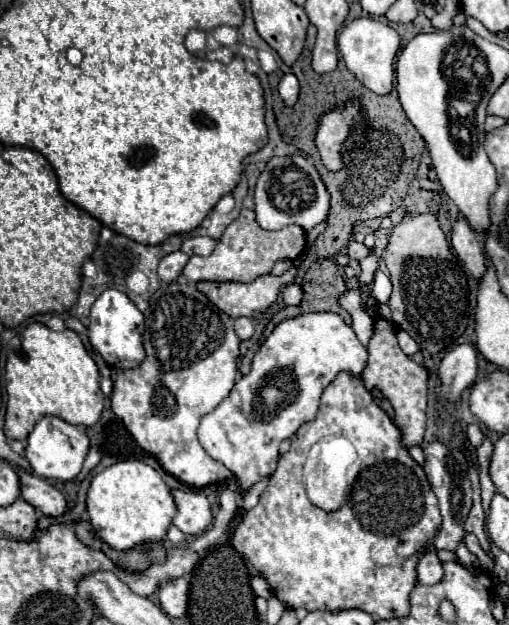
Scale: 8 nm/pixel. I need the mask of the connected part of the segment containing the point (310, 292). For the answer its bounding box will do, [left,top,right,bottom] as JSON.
[268,259,348,331]

